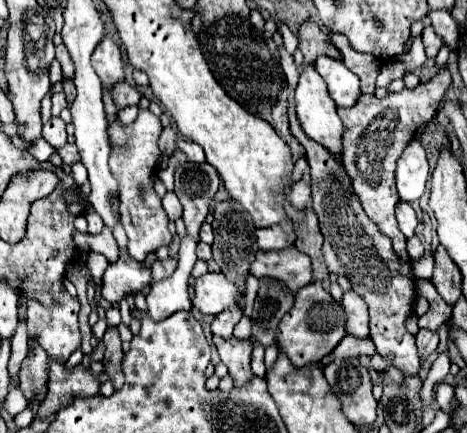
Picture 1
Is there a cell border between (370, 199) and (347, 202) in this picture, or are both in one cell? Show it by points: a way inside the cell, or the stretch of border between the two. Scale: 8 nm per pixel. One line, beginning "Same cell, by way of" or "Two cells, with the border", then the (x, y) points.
Two cells, with the border (339, 157), (353, 181), (353, 190), (357, 193), (363, 210), (377, 225), (378, 231), (392, 240), (395, 252), (401, 257), (404, 272)

